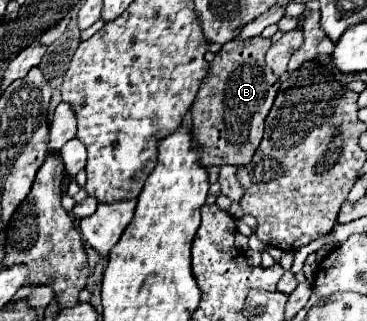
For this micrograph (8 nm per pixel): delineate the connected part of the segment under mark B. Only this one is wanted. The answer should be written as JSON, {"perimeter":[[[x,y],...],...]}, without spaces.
{"perimeter":[[[260,35],[236,39],[224,45],[210,63],[210,71],[204,77],[200,93],[192,105],[194,141],[200,147],[204,167],[242,167],[252,161],[252,155],[256,153],[264,135],[264,121],[280,91],[280,79],[272,73],[272,69],[268,69],[264,61],[270,45],[270,39]]]}

